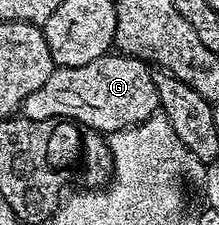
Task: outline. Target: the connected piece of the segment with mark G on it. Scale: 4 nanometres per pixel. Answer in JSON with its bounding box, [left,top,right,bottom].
[23,53,160,133]

